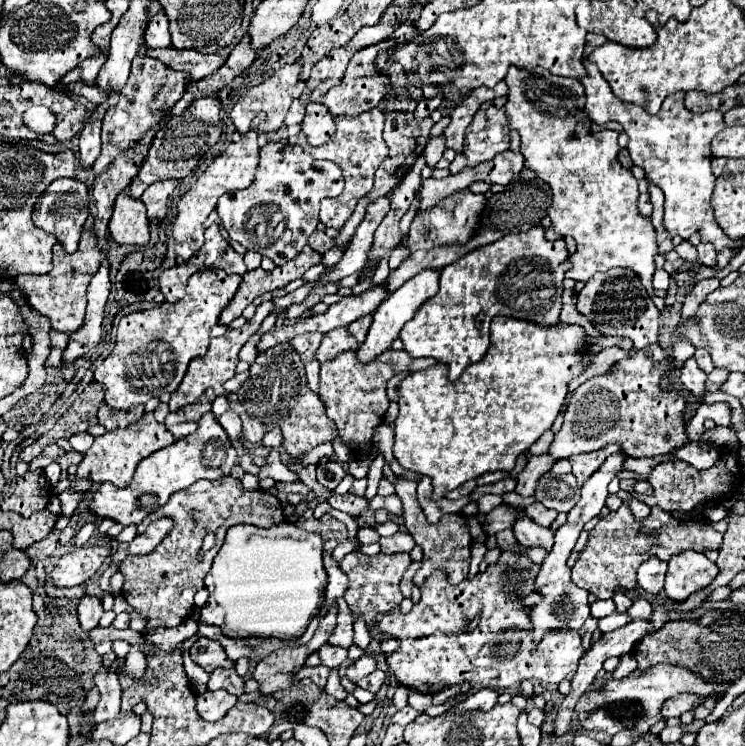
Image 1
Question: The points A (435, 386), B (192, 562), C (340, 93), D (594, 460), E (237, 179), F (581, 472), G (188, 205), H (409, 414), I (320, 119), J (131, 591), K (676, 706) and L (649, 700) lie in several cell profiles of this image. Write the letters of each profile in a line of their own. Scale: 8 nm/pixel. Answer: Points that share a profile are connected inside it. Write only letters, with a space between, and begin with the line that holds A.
A H
B J
C
D F
E G
I
K
L

